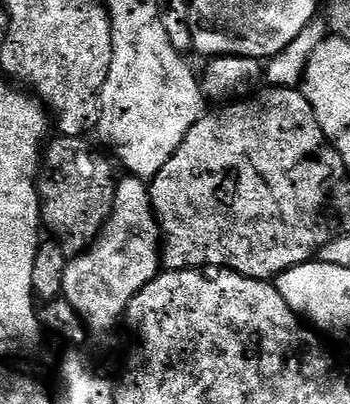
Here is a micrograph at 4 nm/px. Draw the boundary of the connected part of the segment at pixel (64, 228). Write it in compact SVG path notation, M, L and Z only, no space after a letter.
M51 137L40 155L40 169L36 179L38 201L42 207L41 225L50 229L49 237L68 256L82 254L90 246L102 230L103 223L110 217L110 210L114 206L116 177L114 178L114 170L110 167L111 159L101 149L93 150L86 141L85 137Z

